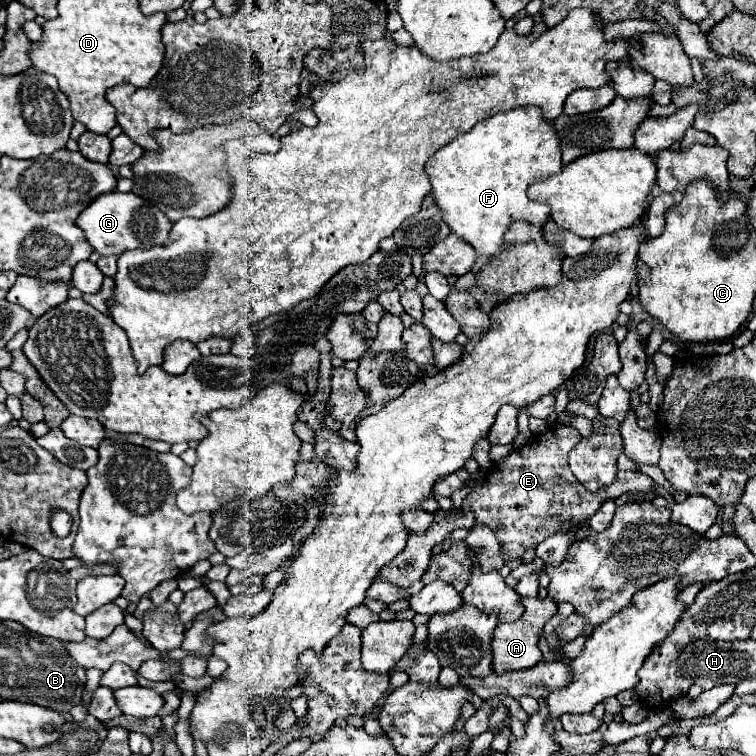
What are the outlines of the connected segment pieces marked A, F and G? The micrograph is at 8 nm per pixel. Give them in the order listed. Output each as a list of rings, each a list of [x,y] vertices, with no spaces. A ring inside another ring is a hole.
[[[521,597],[521,605],[525,607],[525,613],[521,615],[519,621],[515,623],[499,623],[499,627],[493,633],[493,669],[495,673],[505,673],[505,671],[521,671],[537,665],[543,661],[541,649],[537,645],[539,635],[543,631],[543,625],[557,613],[557,601],[551,597]]]
[[[541,107],[511,109],[507,113],[499,113],[485,121],[479,121],[469,133],[453,139],[425,163],[425,171],[433,187],[433,197],[443,211],[445,223],[451,227],[453,233],[471,243],[477,255],[493,257],[507,247],[503,235],[513,221],[529,221],[533,225],[543,225],[549,219],[549,205],[531,201],[527,197],[527,187],[539,177],[559,173],[561,167],[561,139],[553,123],[543,117]]]
[[[111,191],[101,197],[93,205],[89,205],[79,217],[77,225],[85,231],[87,241],[99,255],[121,255],[127,249],[149,249],[153,245],[161,245],[167,241],[171,233],[171,221],[165,215],[137,215],[145,201],[135,193],[119,193]]]

